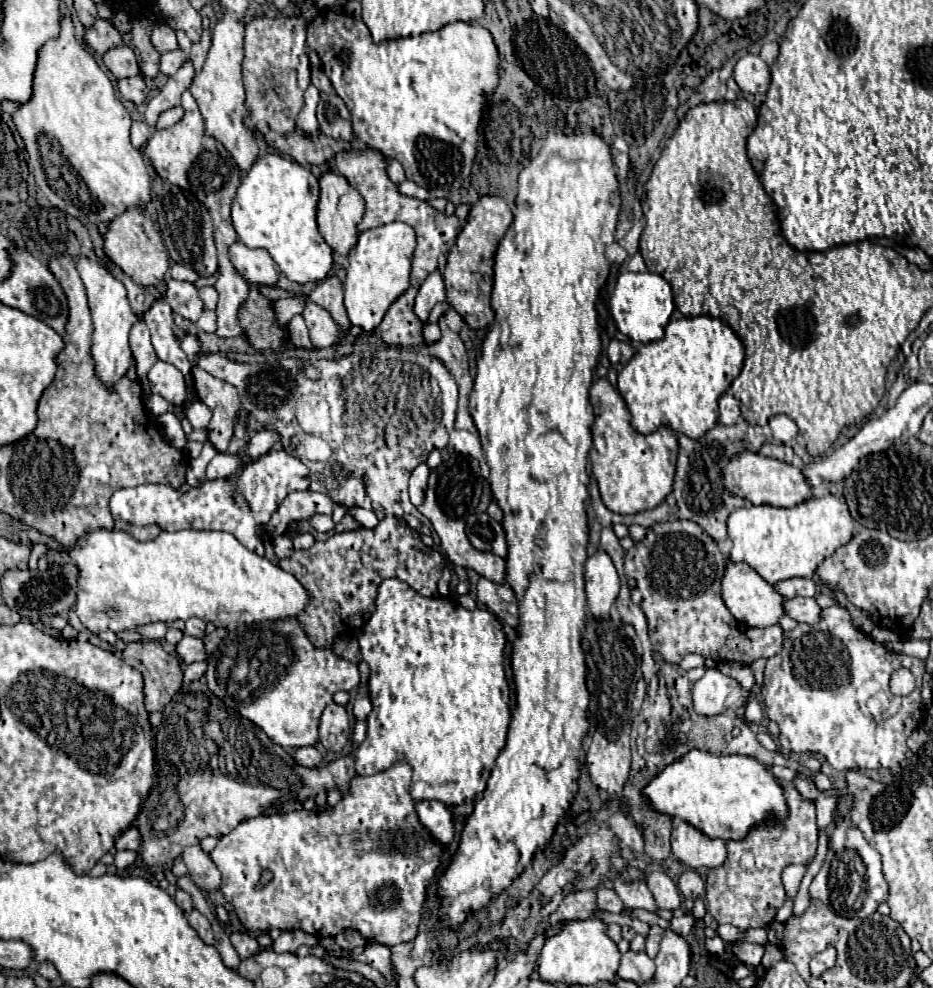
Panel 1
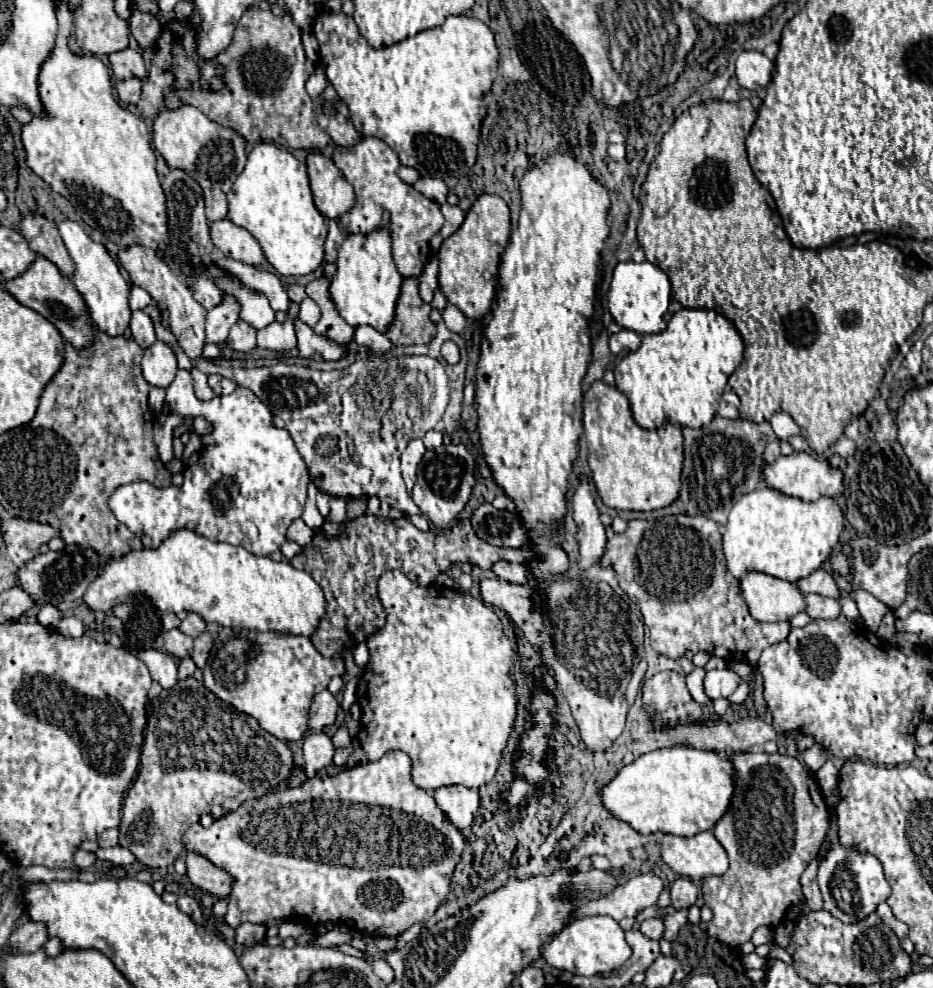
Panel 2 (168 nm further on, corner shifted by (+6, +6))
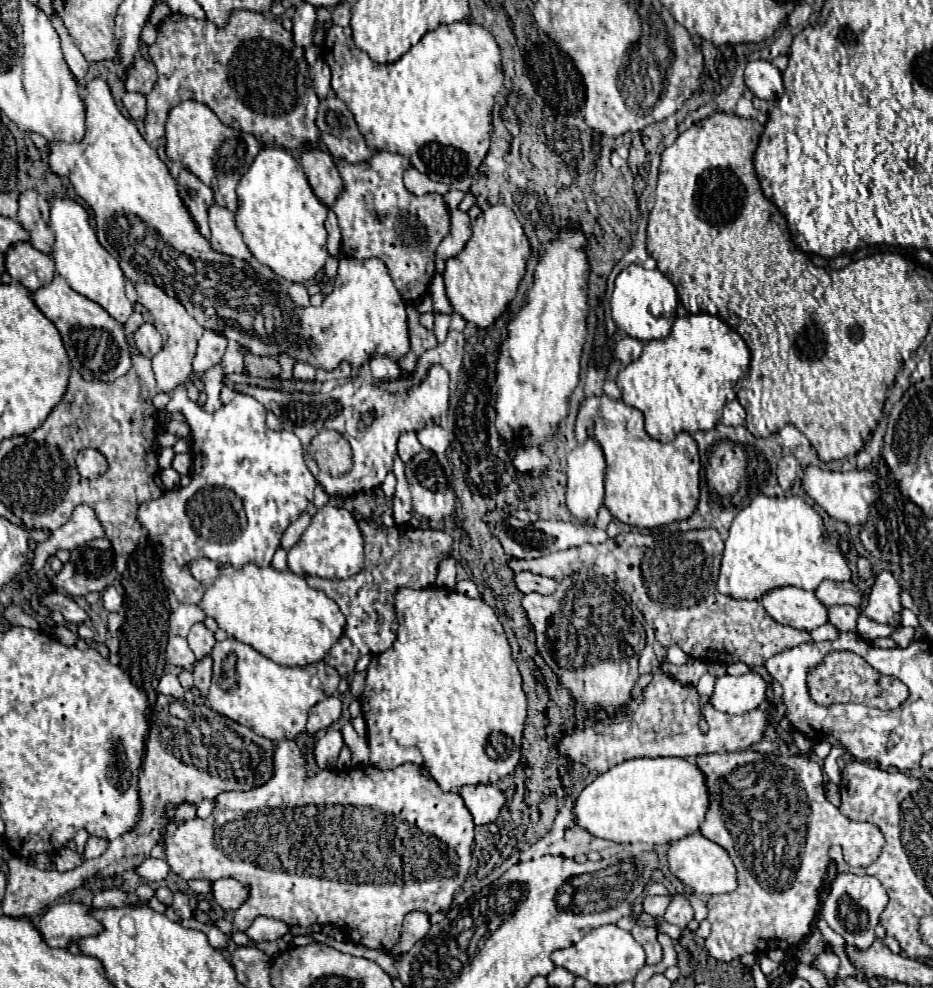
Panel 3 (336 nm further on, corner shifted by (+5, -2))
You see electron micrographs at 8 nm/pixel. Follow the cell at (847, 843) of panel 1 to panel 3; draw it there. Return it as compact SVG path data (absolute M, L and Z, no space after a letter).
M840 872L830 884L830 892L820 908L820 916L848 944L864 950L876 940L874 928L876 928L878 916L882 914L886 904L888 904L888 894L882 888L882 884L878 882L878 878L868 876L868 874L858 876L858 874L850 874L850 872Z

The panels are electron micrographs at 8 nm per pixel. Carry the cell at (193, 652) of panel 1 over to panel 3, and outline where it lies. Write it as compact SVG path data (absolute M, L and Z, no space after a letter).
M170 636L168 644L166 644L166 660L168 660L168 664L174 664L178 668L192 670L196 656L182 636Z

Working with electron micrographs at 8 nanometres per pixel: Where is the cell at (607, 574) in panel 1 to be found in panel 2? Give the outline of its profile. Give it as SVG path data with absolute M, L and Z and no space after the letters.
M579 476L579 484L571 498L573 520L579 528L577 540L581 550L581 568L587 570L589 566L597 564L605 552L605 526L599 520L599 510L593 496L593 484L587 476Z

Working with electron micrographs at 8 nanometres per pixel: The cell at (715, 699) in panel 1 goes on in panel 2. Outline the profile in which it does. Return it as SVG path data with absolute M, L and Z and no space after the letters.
M729 668L709 670L705 676L705 694L711 700L729 698L735 692L735 688L739 686L739 682L741 682L741 676Z

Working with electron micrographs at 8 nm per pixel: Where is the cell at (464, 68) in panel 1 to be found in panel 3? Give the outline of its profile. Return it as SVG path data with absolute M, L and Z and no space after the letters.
M474 22L440 24L436 30L424 34L400 60L378 64L356 48L350 28L332 24L324 38L324 60L332 70L332 88L336 96L346 102L348 110L354 114L370 150L402 154L418 172L428 174L432 180L448 182L448 186L458 186L458 182L470 180L478 172L490 146L490 112L494 96L502 88L504 78L498 44L486 28Z

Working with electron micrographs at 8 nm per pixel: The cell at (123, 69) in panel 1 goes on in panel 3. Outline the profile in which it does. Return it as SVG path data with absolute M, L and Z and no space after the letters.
M136 58L124 74L124 86L128 92L148 94L156 82L156 68L144 58Z

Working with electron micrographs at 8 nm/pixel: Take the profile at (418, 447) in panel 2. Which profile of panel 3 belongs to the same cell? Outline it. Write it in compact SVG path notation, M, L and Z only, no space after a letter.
M410 432L410 434L402 434L402 438L398 440L398 456L402 458L404 464L408 464L416 454L422 452L422 444L418 442L416 434Z

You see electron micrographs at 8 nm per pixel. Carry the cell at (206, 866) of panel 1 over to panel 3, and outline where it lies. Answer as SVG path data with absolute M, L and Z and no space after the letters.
M234 878L212 882L212 896L224 910L236 910L246 900L246 888Z

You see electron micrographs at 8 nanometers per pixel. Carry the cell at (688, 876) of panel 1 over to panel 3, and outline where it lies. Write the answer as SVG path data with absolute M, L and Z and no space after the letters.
M674 894L668 908L666 908L666 914L664 914L664 920L670 922L670 924L676 924L680 928L686 928L686 924L694 918L694 910L690 906L690 902L682 896L682 894Z

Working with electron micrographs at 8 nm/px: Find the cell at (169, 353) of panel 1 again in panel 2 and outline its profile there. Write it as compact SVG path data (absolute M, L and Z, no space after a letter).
M177 370L175 380L167 388L167 402L175 414L205 418L211 424L211 432L201 436L199 460L185 468L185 482L181 486L157 488L149 482L133 482L119 486L109 500L109 508L133 534L137 534L145 548L157 548L169 534L187 528L199 536L209 538L211 542L229 542L233 546L243 546L251 554L269 556L279 550L285 542L287 526L303 514L303 504L307 500L309 472L305 460L295 448L291 434L285 428L273 426L273 414L269 408L249 390L237 386L233 394L217 396L209 402L203 402L195 396L191 374L187 370Z

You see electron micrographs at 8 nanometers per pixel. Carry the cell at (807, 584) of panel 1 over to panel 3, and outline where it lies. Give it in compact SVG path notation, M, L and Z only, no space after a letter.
M824 580L818 588L816 588L816 598L824 604L824 606L836 606L836 604L850 604L850 606L858 606L860 604L860 592L852 582L832 582L832 580Z

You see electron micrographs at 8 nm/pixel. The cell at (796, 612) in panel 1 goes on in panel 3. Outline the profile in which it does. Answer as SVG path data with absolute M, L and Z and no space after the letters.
M830 606L828 608L828 622L836 626L838 630L854 632L856 618L858 618L858 608L852 608L852 606Z

